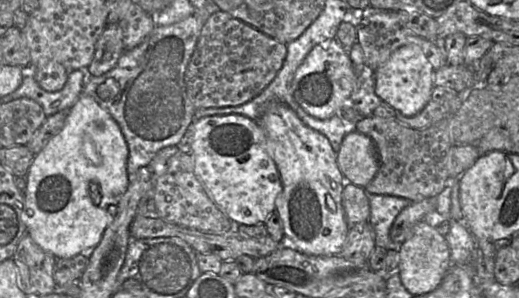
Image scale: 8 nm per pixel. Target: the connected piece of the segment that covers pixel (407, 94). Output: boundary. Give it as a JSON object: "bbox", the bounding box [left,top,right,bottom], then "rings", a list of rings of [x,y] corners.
{"bbox":[374,45,435,117],"rings":[[[403,45],[396,49],[385,63],[374,71],[375,92],[382,101],[392,106],[396,112],[411,117],[418,114],[429,102],[435,87],[434,73],[432,64],[418,45]]]}

